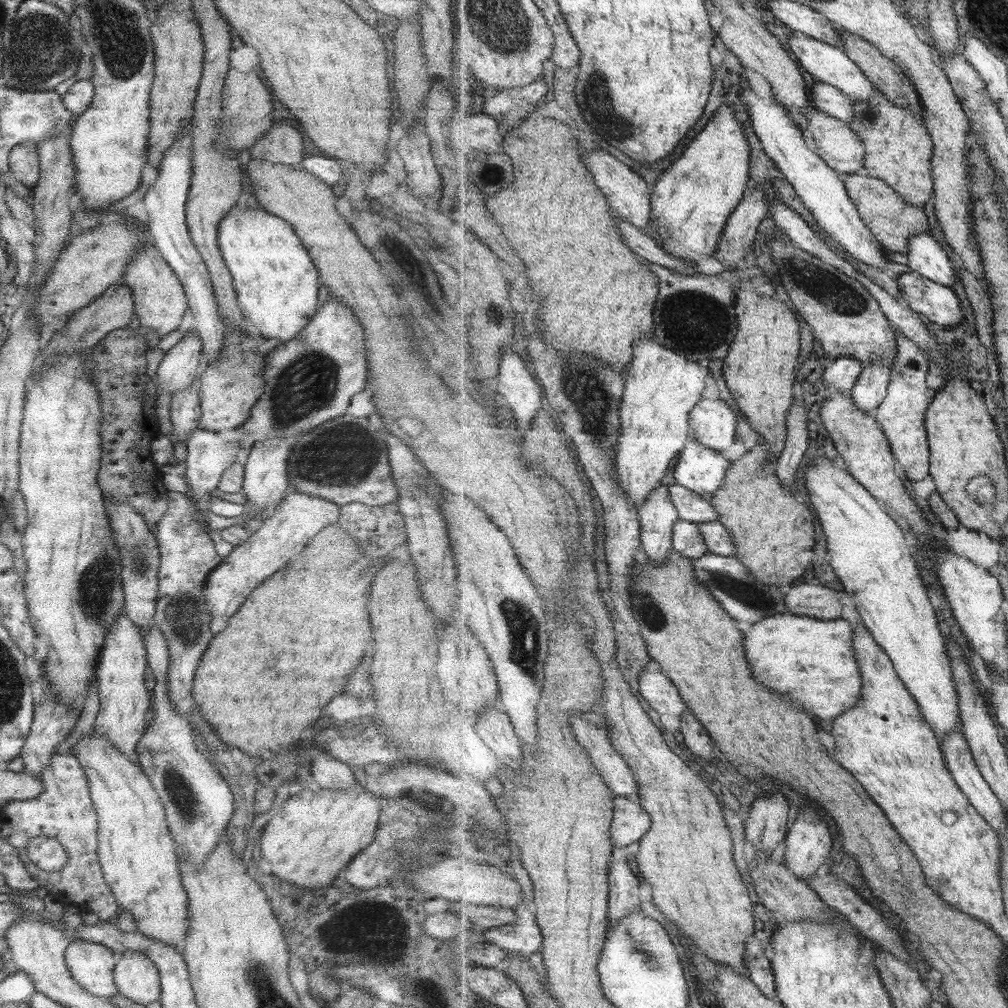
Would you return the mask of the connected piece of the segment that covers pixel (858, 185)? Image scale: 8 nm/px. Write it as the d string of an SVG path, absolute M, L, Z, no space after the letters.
M847 175L846 189L852 196L854 203L858 206L859 214L867 223L871 232L877 237L888 252L899 252L907 254L910 236L925 234L929 232L929 218L923 207L913 206L892 186L889 186L883 179L873 178L867 175Z

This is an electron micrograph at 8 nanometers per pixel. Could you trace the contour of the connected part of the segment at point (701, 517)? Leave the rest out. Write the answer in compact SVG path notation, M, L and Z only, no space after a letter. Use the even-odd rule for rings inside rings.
M678 483L669 486L669 493L681 520L687 522L713 522L719 518L719 513L715 511L715 507L711 502L707 502L703 496L685 488Z

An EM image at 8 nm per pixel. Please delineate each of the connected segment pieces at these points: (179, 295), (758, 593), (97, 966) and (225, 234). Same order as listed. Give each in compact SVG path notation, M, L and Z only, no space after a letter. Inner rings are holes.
M148 236L136 253L127 261L120 280L121 284L131 291L133 312L141 326L153 330L160 335L160 338L177 329L181 316L187 308L186 298L176 274L155 250Z
M705 554L692 560L694 573L718 599L725 611L737 621L754 625L769 616L787 613L785 588L763 584L750 575L747 567L735 556Z
M79 938L64 950L64 962L71 979L96 998L108 999L117 994L113 983L114 959L113 951L106 946Z
M249 203L243 208L233 205L217 225L219 252L231 277L236 307L251 331L265 340L275 338L279 344L291 340L306 324L317 306L318 274L307 250L295 231L282 218Z

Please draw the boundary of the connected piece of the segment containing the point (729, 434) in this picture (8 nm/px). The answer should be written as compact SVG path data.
M722 398L702 399L691 412L691 435L707 448L723 453L735 442L739 411Z

